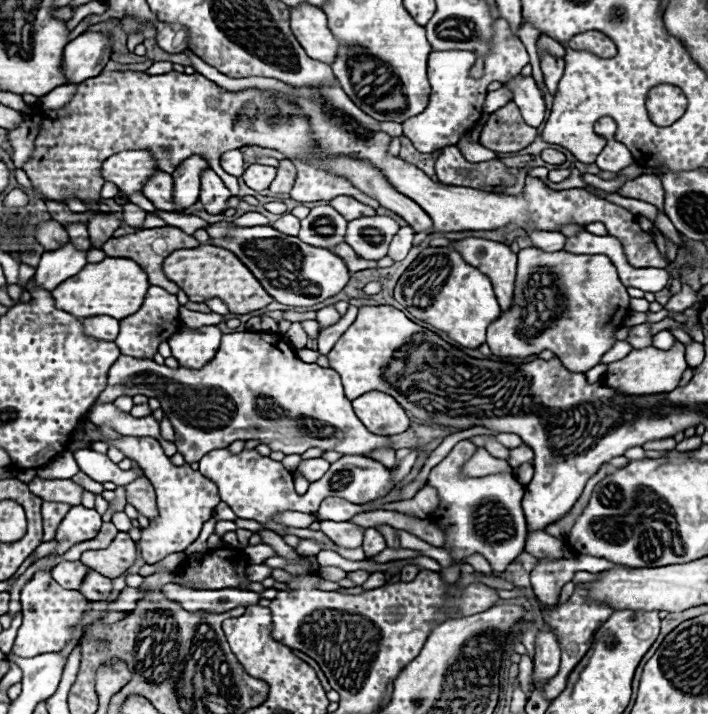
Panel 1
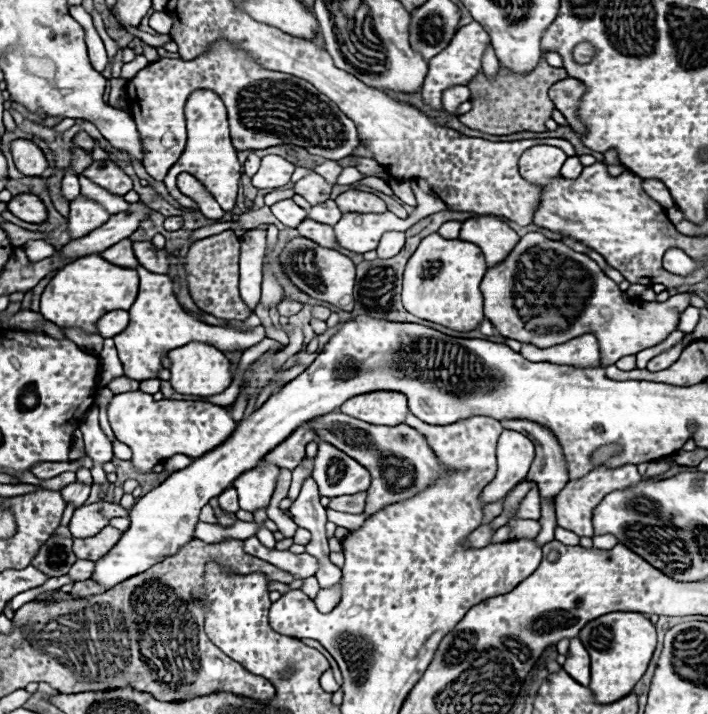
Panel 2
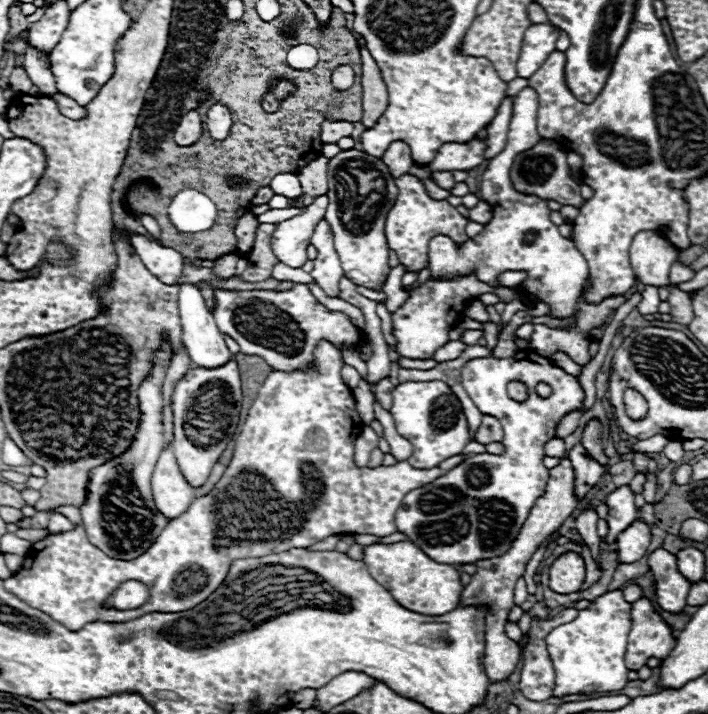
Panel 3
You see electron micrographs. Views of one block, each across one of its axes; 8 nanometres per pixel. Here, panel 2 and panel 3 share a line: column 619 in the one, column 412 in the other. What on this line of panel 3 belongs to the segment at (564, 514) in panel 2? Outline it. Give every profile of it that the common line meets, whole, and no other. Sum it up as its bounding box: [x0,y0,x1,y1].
[4,342,446,630]

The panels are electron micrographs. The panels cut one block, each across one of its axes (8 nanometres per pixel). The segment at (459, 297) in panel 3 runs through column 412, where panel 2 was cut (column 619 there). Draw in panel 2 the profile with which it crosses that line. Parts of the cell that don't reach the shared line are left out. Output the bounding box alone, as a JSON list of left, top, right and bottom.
[480,232,690,366]

